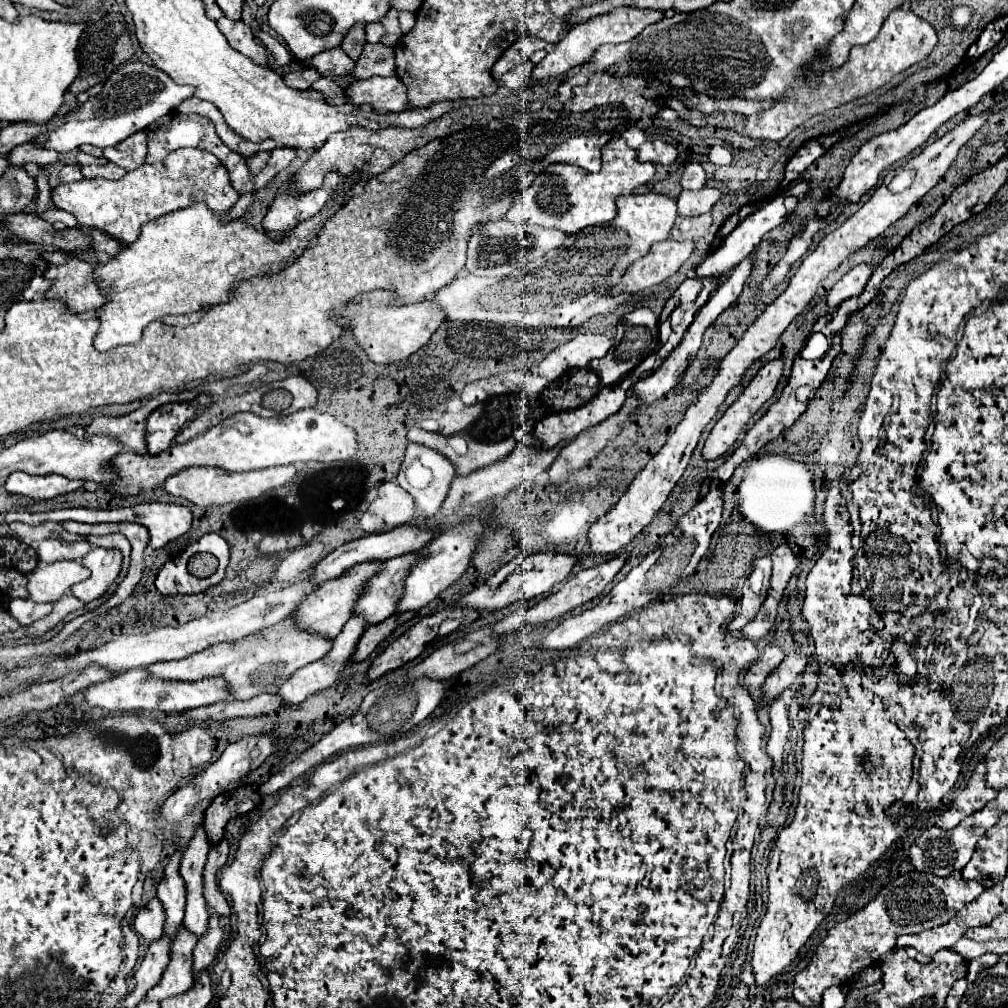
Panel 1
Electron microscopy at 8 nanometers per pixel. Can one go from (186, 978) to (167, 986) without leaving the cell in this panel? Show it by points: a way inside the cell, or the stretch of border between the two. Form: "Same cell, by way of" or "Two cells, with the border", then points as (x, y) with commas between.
Same cell, by way of (171, 990)

